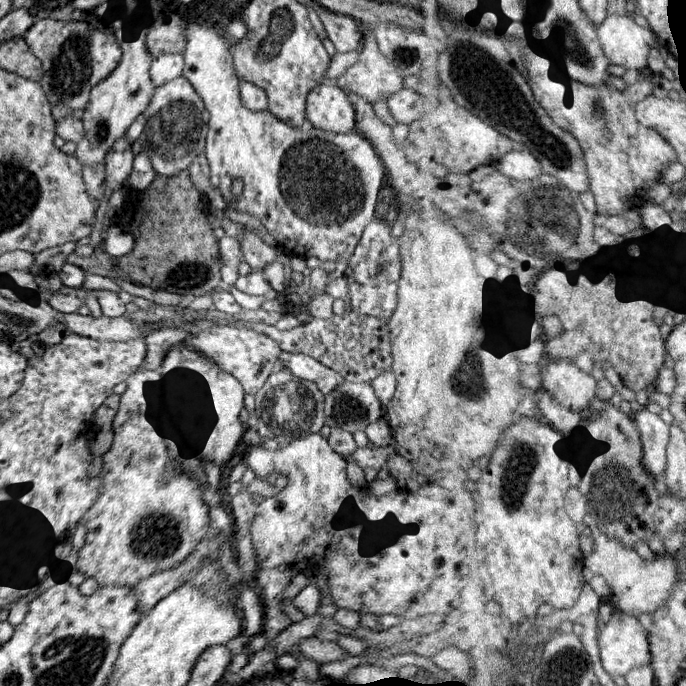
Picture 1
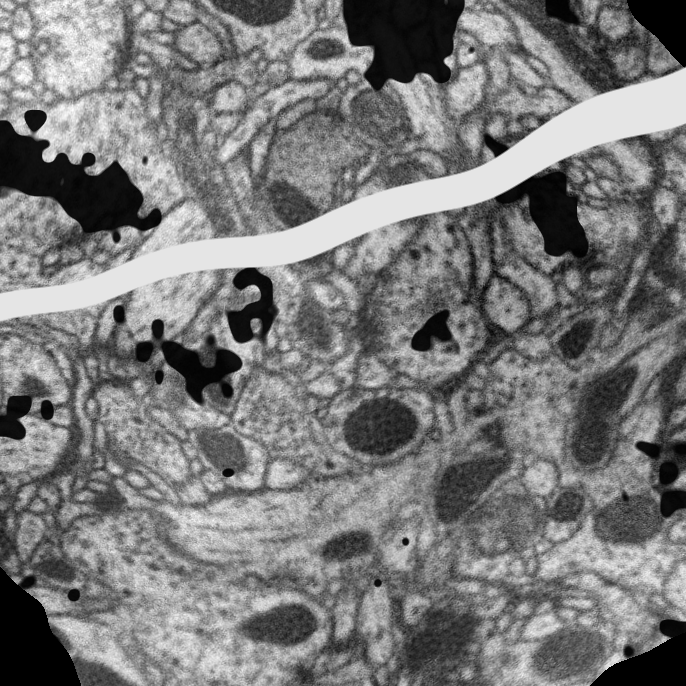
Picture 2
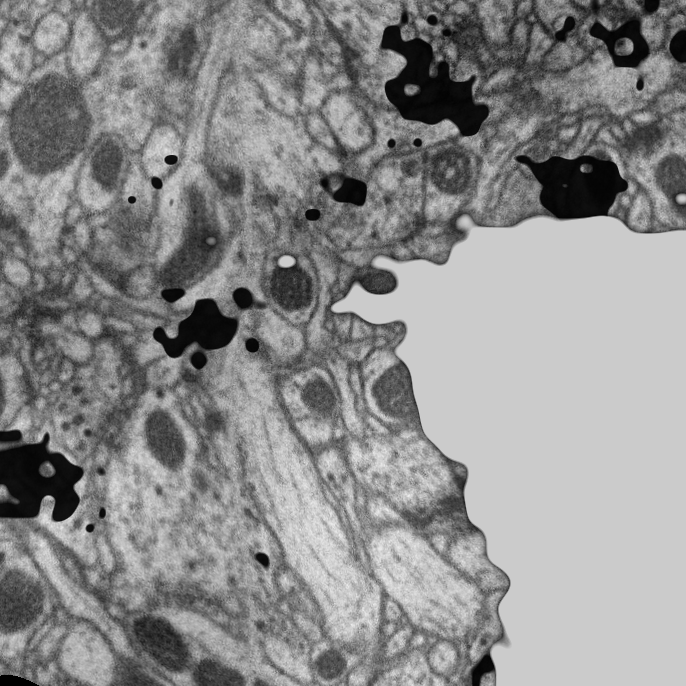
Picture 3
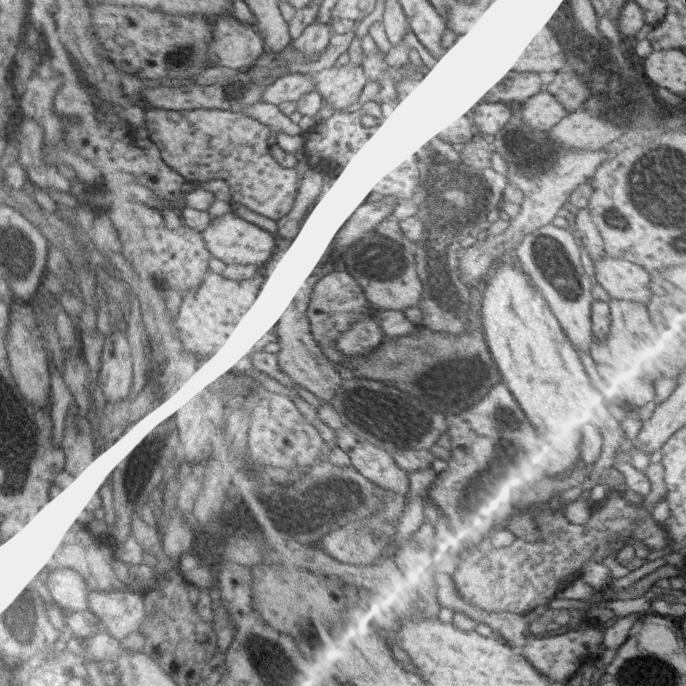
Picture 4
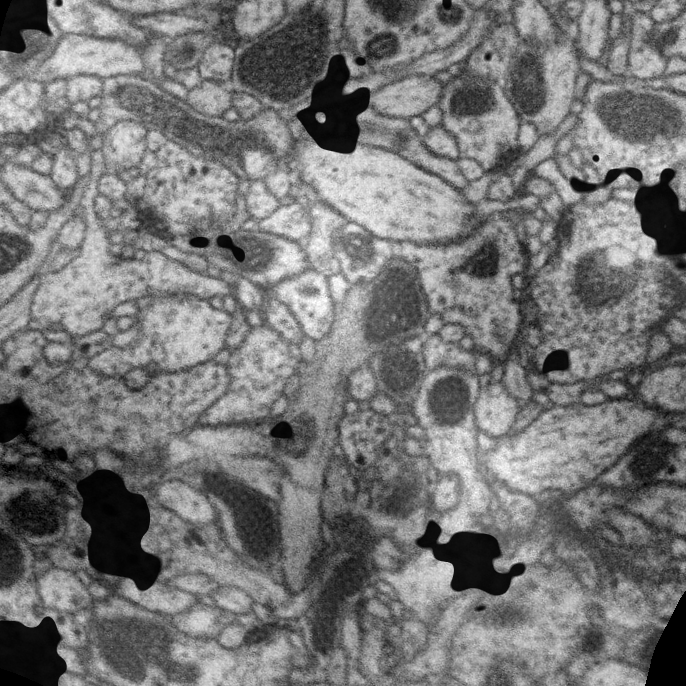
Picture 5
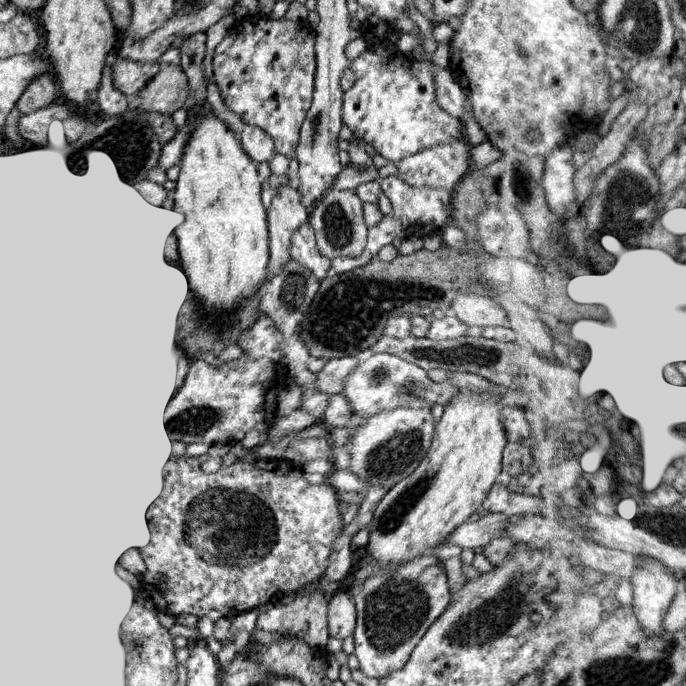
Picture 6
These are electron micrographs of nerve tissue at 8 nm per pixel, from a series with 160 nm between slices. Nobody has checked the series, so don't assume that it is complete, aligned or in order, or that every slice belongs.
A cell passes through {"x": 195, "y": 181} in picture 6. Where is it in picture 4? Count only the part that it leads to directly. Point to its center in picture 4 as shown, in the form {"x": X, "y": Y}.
{"x": 532, "y": 351}

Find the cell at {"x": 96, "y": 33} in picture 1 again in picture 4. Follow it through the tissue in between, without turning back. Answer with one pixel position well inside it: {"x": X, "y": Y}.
{"x": 490, "y": 117}

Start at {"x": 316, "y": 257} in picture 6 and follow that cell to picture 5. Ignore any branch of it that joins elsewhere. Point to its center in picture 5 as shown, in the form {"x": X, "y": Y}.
{"x": 325, "y": 222}

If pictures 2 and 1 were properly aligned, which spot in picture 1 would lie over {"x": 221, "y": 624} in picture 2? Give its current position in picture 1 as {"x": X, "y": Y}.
{"x": 500, "y": 517}

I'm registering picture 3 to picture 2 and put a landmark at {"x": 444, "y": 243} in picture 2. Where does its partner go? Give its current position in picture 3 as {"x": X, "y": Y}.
{"x": 424, "y": 163}

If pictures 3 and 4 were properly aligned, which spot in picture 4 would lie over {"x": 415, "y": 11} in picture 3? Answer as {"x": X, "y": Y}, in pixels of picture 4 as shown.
{"x": 269, "y": 129}

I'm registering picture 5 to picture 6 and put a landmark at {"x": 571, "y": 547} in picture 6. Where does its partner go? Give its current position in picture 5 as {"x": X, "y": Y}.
{"x": 550, "y": 598}

